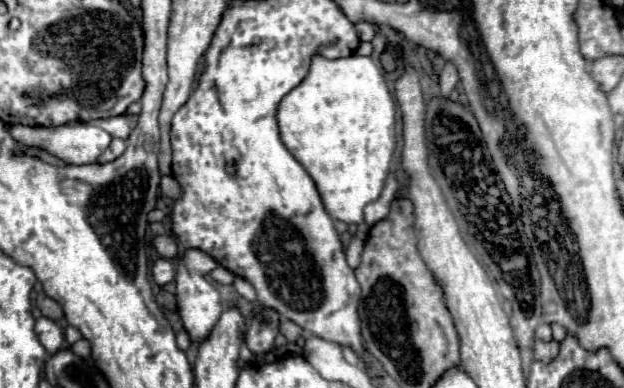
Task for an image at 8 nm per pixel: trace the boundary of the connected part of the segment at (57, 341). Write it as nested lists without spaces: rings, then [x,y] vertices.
[[[41,316],[41,318],[35,322],[35,332],[37,332],[39,342],[45,346],[45,350],[47,350],[49,354],[55,354],[57,350],[61,350],[61,346],[63,346],[63,330],[61,330],[61,326],[55,324],[51,318]]]

